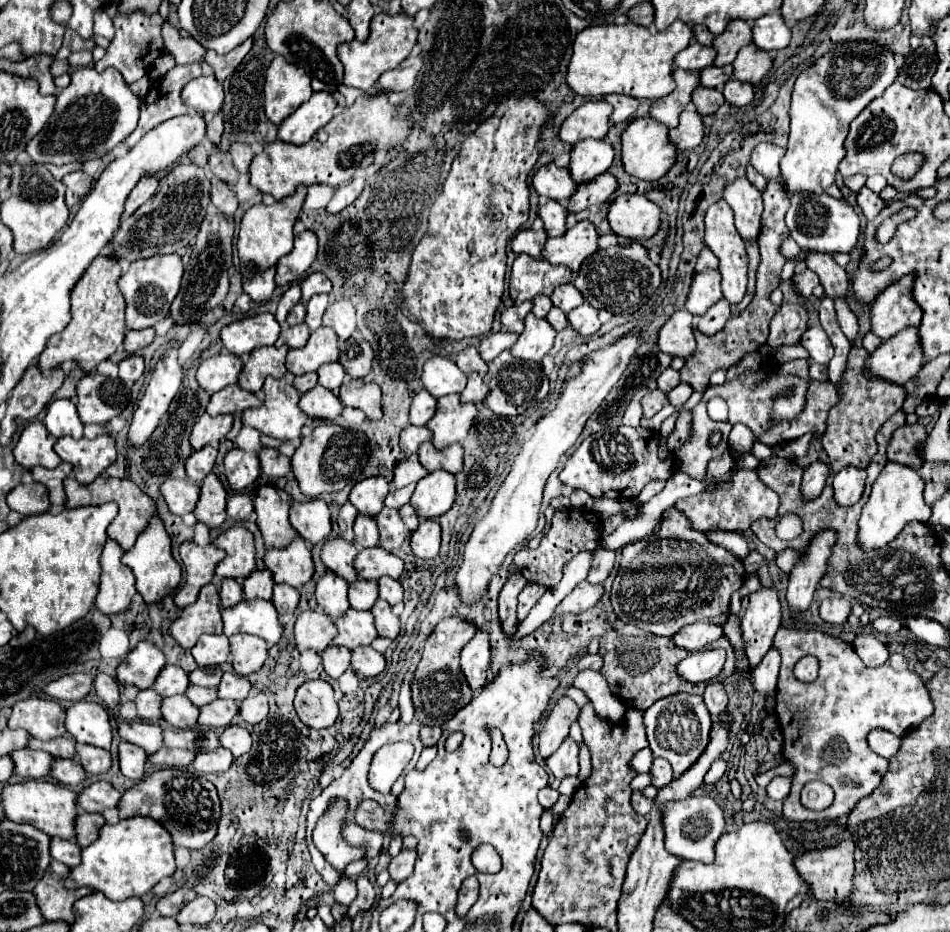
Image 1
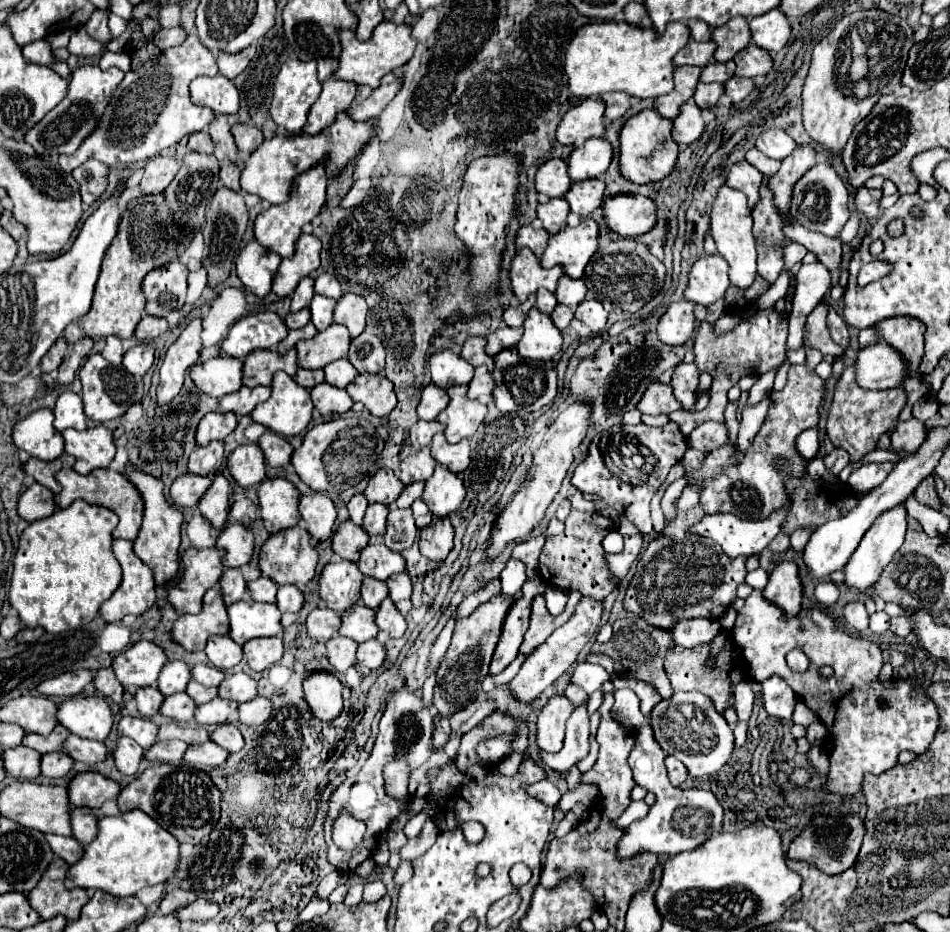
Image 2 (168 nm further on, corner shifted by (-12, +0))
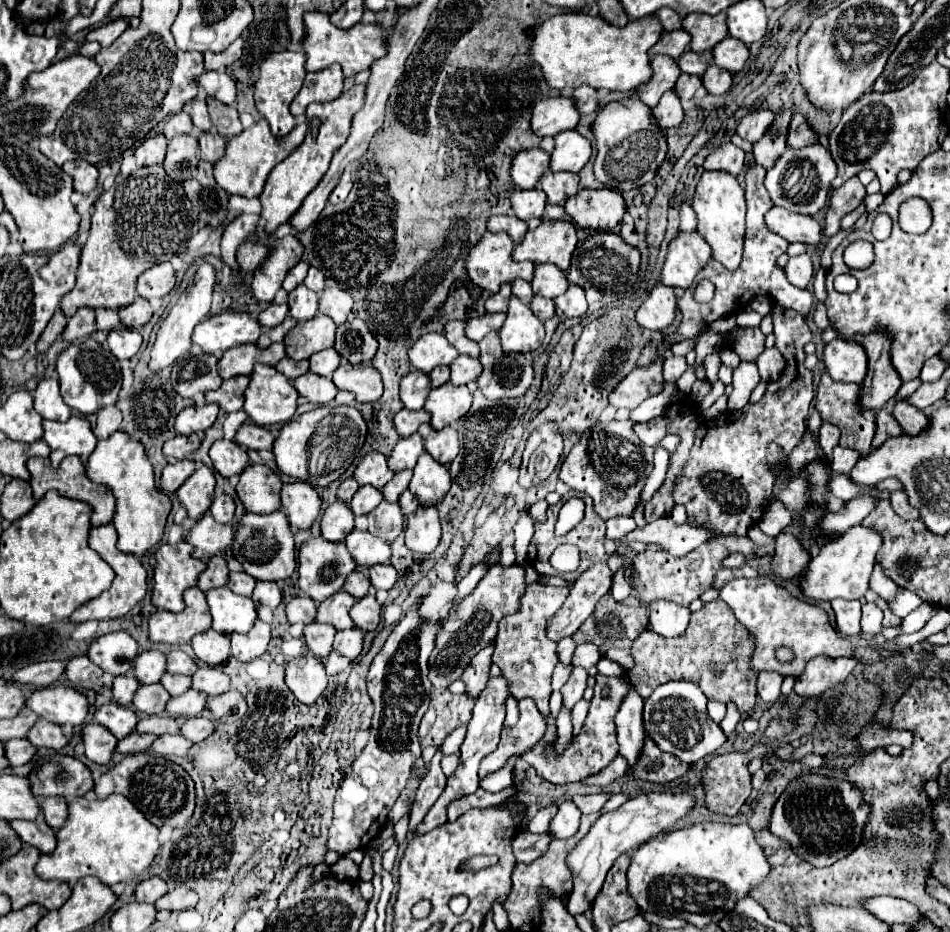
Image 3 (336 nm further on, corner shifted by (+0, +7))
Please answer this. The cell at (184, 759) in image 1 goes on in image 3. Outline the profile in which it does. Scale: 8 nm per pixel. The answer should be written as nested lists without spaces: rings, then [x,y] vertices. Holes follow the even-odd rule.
[[[132,732],[130,736],[118,740],[116,744],[116,752],[122,752],[122,754],[134,754],[134,752],[144,752],[150,748],[150,744],[154,742],[156,736],[150,736],[150,734],[140,734],[140,732]]]

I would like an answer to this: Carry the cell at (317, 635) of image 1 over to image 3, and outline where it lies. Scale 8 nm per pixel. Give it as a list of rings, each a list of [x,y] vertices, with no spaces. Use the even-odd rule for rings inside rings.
[[[296,596],[286,604],[286,616],[290,624],[294,622],[310,624],[314,622],[314,616],[316,616],[316,604],[308,596]]]

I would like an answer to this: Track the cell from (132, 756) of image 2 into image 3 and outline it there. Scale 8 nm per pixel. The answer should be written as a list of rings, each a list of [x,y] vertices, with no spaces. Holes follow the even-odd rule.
[[[86,722],[82,726],[82,742],[86,758],[96,764],[108,764],[112,752],[116,750],[116,738],[110,734],[110,730],[96,722]]]

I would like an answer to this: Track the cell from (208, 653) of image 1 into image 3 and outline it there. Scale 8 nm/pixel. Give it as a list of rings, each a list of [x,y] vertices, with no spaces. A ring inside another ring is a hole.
[[[206,630],[194,636],[190,644],[194,648],[196,658],[206,662],[208,666],[218,666],[230,656],[230,636],[222,636],[214,630]]]

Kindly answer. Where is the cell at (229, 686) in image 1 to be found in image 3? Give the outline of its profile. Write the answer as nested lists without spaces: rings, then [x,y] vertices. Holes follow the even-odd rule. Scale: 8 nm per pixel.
[[[204,666],[204,668],[198,668],[194,672],[192,688],[198,690],[198,692],[204,692],[206,696],[208,694],[218,696],[218,694],[222,694],[222,692],[226,692],[230,688],[230,678],[218,668]]]

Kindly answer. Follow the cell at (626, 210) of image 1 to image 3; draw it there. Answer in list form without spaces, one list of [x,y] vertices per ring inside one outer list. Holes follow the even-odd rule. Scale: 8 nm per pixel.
[[[610,188],[580,190],[564,204],[572,222],[586,230],[612,230],[626,214],[626,202],[620,192]]]

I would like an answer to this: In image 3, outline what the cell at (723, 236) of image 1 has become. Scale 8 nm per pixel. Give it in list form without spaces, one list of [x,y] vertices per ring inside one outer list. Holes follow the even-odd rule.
[[[704,172],[694,194],[694,210],[698,216],[698,232],[706,238],[712,248],[712,254],[728,270],[736,270],[742,260],[744,234],[746,234],[746,202],[744,188],[728,172]]]

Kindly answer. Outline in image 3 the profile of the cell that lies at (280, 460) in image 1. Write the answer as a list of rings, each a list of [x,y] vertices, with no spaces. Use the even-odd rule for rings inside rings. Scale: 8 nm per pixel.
[[[242,424],[236,432],[236,438],[234,438],[238,444],[246,444],[248,448],[260,452],[260,450],[270,450],[272,444],[274,444],[274,436],[262,428],[262,426],[256,426],[256,424]]]

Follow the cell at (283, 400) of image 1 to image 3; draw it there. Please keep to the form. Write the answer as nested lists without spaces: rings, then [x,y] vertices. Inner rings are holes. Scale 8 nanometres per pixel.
[[[256,364],[244,394],[244,410],[258,426],[284,424],[294,416],[298,392],[292,382],[272,366]]]

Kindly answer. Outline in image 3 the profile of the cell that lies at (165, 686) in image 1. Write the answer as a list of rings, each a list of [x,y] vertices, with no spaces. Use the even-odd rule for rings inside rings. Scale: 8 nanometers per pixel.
[[[146,650],[138,652],[134,660],[134,678],[138,678],[140,684],[156,684],[160,682],[160,676],[166,672],[166,656],[160,650]]]

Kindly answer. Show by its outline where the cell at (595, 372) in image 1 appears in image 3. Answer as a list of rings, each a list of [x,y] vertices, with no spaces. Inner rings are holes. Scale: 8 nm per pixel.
[[[556,424],[540,426],[526,450],[524,462],[520,466],[520,486],[530,488],[546,480],[562,454],[562,436]]]

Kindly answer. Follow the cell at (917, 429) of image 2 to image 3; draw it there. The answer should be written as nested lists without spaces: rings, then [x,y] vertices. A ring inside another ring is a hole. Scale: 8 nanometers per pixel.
[[[882,408],[878,414],[876,414],[876,434],[874,434],[874,440],[872,440],[872,446],[878,448],[882,442],[886,442],[888,438],[894,438],[894,436],[900,436],[902,434],[902,428],[900,424],[896,422],[896,418],[892,416],[890,410]]]

